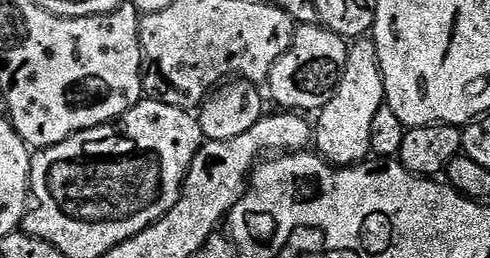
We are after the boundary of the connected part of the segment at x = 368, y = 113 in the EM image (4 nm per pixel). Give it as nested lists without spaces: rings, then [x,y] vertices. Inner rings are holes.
[[[367,41],[362,45],[352,46],[347,52],[347,67],[343,70],[335,96],[317,115],[319,123],[317,119],[313,143],[318,154],[337,167],[353,167],[364,162],[372,154],[373,119],[384,107],[386,98],[379,53],[374,42]],[[363,45],[364,47],[359,47]]]

